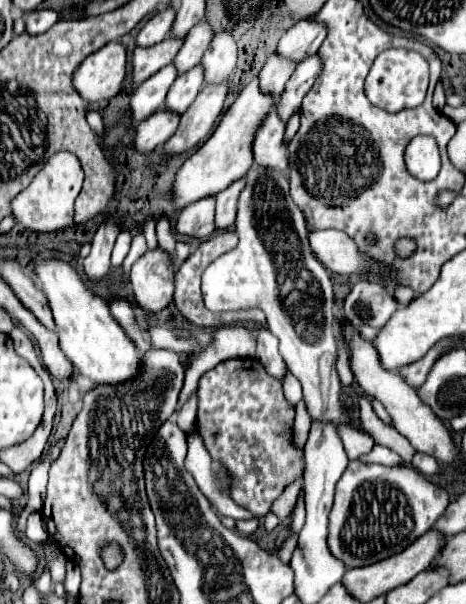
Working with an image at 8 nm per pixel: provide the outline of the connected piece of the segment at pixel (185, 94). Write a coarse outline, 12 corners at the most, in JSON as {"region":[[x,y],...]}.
{"region":[[203,69],[175,79],[165,109],[183,115],[203,87]]}

